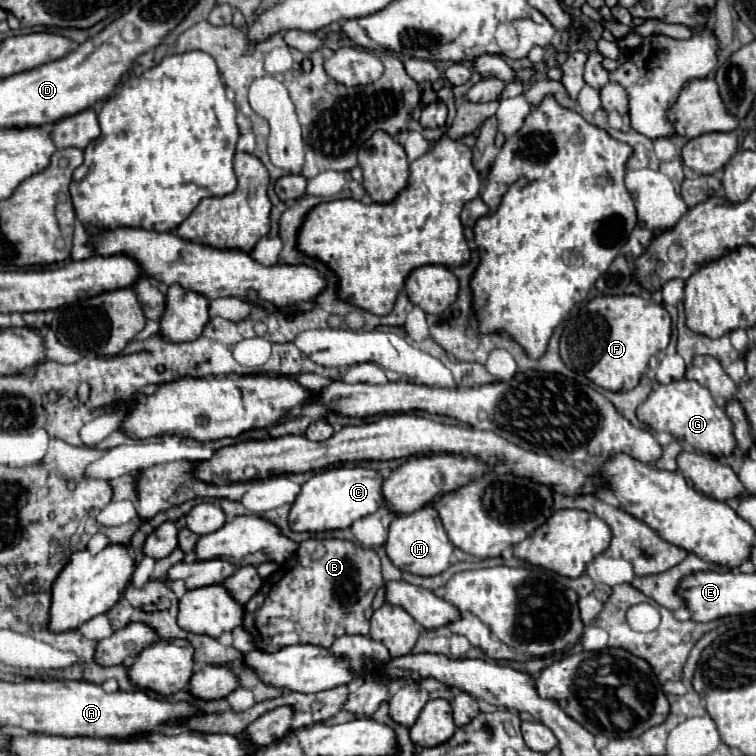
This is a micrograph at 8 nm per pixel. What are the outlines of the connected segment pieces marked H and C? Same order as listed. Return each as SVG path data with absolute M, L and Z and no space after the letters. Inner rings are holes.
M425 506L413 514L397 516L391 522L385 550L397 568L407 570L411 574L419 574L419 576L437 576L449 568L455 546L447 538L447 532L443 530L437 510L433 506Z
M339 466L327 468L315 476L311 476L301 488L303 492L297 496L291 512L289 522L295 532L323 532L323 530L339 530L349 528L355 520L369 516L381 508L385 508L385 498L381 492L383 476L373 468L363 466Z

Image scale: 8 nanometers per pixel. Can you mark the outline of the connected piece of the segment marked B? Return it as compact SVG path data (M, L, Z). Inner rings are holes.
M309 538L263 580L261 590L245 604L243 628L251 634L255 648L263 652L279 652L293 644L329 648L335 638L345 634L367 636L371 602L381 584L381 560L373 548L339 538Z

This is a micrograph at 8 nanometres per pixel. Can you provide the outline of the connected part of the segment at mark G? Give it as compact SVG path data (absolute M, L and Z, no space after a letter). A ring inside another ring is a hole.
M675 380L667 386L659 384L649 394L649 398L637 408L637 418L645 424L649 424L653 430L665 430L673 438L685 442L687 446L701 450L703 454L713 454L715 458L731 456L737 442L733 436L733 422L725 414L723 408L719 408L709 394L705 386L693 380Z

